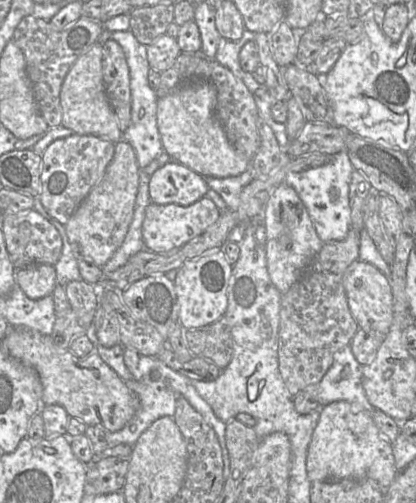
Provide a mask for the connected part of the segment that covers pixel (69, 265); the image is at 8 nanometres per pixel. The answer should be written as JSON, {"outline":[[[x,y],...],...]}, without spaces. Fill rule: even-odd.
{"outline":[[[34,197],[33,209],[41,214],[48,222],[50,222],[59,232],[62,239],[62,251],[59,260],[54,265],[56,271],[57,284],[65,286],[71,281],[81,280],[78,268],[78,262],[73,255],[71,244],[68,240],[64,225],[51,217],[45,210],[39,200],[39,197]]]}

